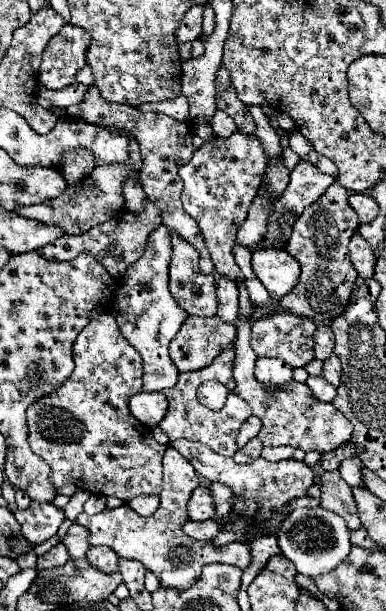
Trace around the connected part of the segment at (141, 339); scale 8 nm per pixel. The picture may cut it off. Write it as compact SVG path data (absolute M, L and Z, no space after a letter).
M165 225L151 231L147 247L141 259L130 265L113 299L111 313L119 325L121 335L139 351L145 367L143 391L163 391L177 383L177 367L169 359L169 343L181 329L187 313L175 303L169 293L169 261L171 261L171 239Z

